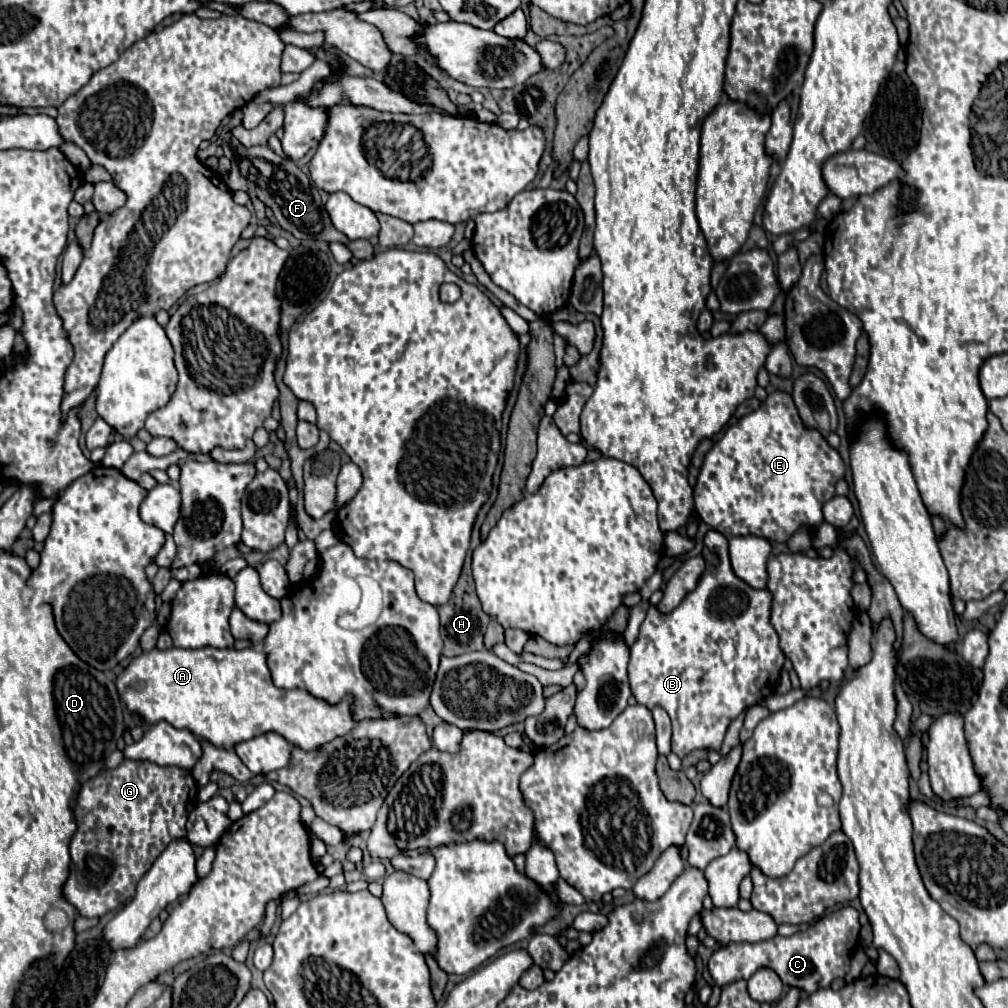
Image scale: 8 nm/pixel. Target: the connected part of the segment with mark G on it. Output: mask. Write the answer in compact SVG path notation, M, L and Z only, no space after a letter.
M123 760L117 768L103 768L95 778L81 786L75 822L77 832L71 840L71 874L65 882L65 898L79 910L81 916L103 916L117 910L123 902L135 896L137 882L153 866L159 854L175 838L185 838L185 822L189 810L197 804L197 782L191 778L191 770L179 770L179 766L155 766L153 762Z

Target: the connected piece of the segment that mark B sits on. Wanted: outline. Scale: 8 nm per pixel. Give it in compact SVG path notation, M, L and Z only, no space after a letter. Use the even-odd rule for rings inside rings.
M715 530L707 532L701 554L705 558L707 570L701 576L697 588L689 592L685 600L669 614L659 612L657 606L649 606L641 624L639 640L633 644L629 658L631 694L647 708L661 706L667 710L673 722L673 752L679 758L685 758L693 750L719 750L731 720L775 692L775 684L785 662L785 656L779 648L779 636L769 624L771 594L767 590L749 588L733 574L727 554L727 538L723 534ZM725 638L731 638L737 650L731 662L723 662L721 658L719 642Z

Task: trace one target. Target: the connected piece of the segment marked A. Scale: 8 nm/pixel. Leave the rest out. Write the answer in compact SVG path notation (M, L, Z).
M199 648L199 650L151 650L137 656L117 678L117 688L121 700L127 704L131 712L137 712L147 724L155 724L165 720L175 728L187 728L197 738L209 740L219 748L233 748L239 742L251 740L265 732L277 732L287 742L299 746L301 750L317 750L319 746L351 732L355 728L353 720L353 702L355 698L347 694L341 702L329 704L321 698L311 696L307 690L283 690L277 688L271 680L271 672L267 666L267 654L259 648Z

